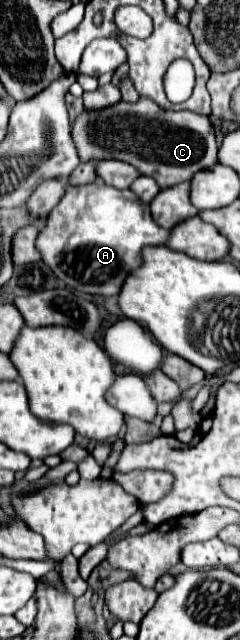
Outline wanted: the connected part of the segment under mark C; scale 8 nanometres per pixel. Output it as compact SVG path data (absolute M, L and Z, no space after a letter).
M140 98L134 104L118 102L106 110L82 112L72 126L72 138L82 162L118 158L136 166L140 174L152 176L162 188L188 182L198 170L206 170L218 162L218 146L208 116L170 112L150 98Z

